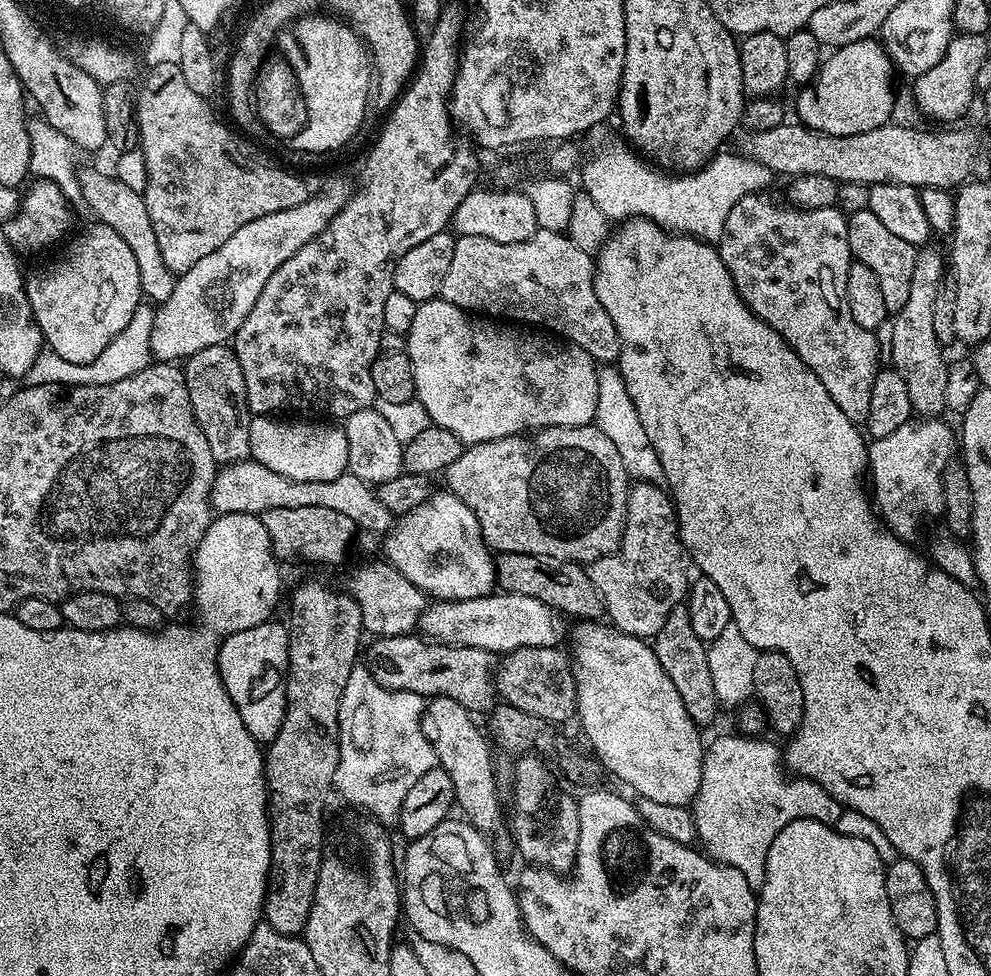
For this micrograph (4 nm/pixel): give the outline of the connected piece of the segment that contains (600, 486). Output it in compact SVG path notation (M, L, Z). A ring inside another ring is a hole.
M595 423L573 428L542 428L531 434L507 436L490 442L473 444L465 447L464 453L458 458L454 458L454 462L450 462L450 466L442 473L442 479L448 483L445 484L447 491L451 492L453 496L457 496L462 502L466 502L466 506L470 506L474 518L478 518L482 538L493 553L530 554L539 556L548 562L575 562L581 566L587 566L598 558L611 556L621 551L624 539L624 521L628 518L630 477L627 470L624 469L622 457L618 454L618 446L614 446L614 442L610 442L610 438L606 438L606 434L602 434L602 430L597 428Z

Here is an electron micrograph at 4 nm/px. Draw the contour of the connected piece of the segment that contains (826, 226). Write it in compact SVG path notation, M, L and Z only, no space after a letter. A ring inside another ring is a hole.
M768 194L742 198L742 202L738 202L738 206L734 206L734 210L730 210L730 215L724 223L724 233L718 242L720 257L722 262L726 262L726 270L730 270L730 278L734 282L736 293L743 298L748 309L758 318L762 318L762 322L766 322L774 330L778 330L778 334L782 334L784 341L796 351L798 358L802 358L802 362L806 362L806 366L810 366L810 370L814 370L814 374L818 374L818 382L822 382L822 386L826 386L826 394L830 394L830 398L834 398L838 410L842 410L842 414L846 414L846 418L850 418L850 422L854 422L857 426L863 425L870 414L870 390L874 387L874 378L882 367L882 361L880 361L880 344L876 341L877 333L858 326L858 322L854 322L853 316L850 315L850 302L846 302L846 274L854 262L848 241L848 216L836 206L802 210L781 204L775 204Z

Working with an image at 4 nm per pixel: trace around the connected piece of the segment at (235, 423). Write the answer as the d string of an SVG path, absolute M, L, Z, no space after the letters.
M228 344L206 346L198 354L183 361L186 390L190 390L190 406L200 427L210 442L210 454L214 454L217 465L225 466L247 461L252 454L250 426L253 414L248 409L246 381L235 350Z

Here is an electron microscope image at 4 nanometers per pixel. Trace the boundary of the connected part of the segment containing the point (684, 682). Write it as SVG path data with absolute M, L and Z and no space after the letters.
M687 607L675 608L666 618L662 630L651 641L658 662L662 662L662 670L670 674L670 682L674 682L678 694L682 698L682 706L686 706L686 714L697 726L712 724L716 720L716 711L721 711L721 705L715 696L714 683L710 678L710 667L707 662L708 649L705 641L694 634L694 626L690 626L690 614Z

